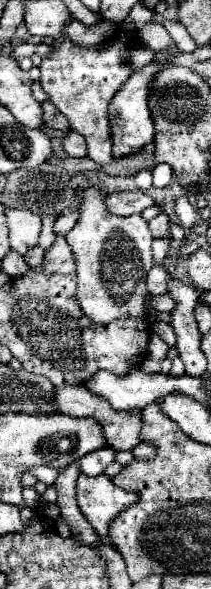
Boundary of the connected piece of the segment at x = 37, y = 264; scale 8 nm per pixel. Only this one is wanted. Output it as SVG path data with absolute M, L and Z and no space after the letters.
M35 246L27 252L24 259L32 269L40 271L44 262L44 250L39 246Z

